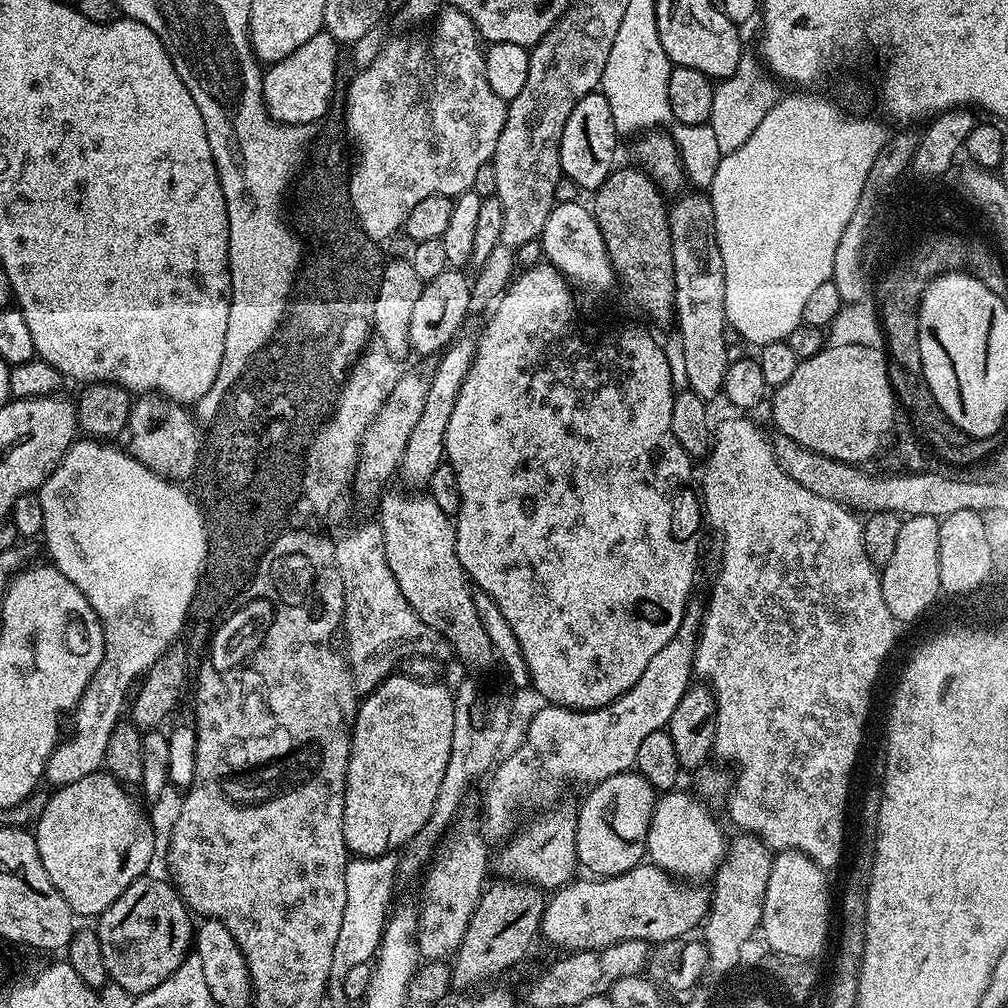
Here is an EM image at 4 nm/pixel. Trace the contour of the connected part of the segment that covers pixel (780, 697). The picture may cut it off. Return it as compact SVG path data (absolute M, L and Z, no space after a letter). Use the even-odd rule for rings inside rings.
M724 420L714 428L711 455L703 461L704 477L699 477L702 493L702 512L706 524L716 528L720 535L720 565L712 580L712 593L708 608L702 612L700 639L696 641L696 657L692 663L695 675L703 678L712 689L716 700L716 733L713 753L726 763L736 763L736 780L731 781L727 793L728 816L740 827L741 833L756 836L776 852L801 852L818 867L831 870L844 852L844 811L848 808L848 779L864 740L864 723L868 720L868 707L872 704L872 687L880 676L880 667L888 651L896 644L898 621L890 614L886 598L882 598L882 582L878 566L866 554L864 526L861 517L851 508L836 501L812 494L805 486L790 478L775 461L769 433L764 433L752 420Z

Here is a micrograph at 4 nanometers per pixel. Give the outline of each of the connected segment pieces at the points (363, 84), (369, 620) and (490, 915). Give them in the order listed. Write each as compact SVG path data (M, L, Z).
M451 6L441 7L437 11L434 19L427 26L420 26L417 32L408 32L405 36L396 36L381 51L375 53L374 62L370 63L366 69L355 73L352 85L348 88L348 101L344 104L344 120L348 123L348 132L352 135L352 140L356 143L356 169L351 169L348 176L348 201L352 203L352 213L356 215L356 221L360 223L360 228L369 240L383 242L387 236L392 236L395 232L399 233L404 227L406 218L422 198L431 196L450 196L458 197L464 192L471 192L474 178L477 171L482 166L490 163L498 134L502 134L502 126L506 122L508 105L494 90L490 90L490 82L486 82L486 62L484 61L485 49L476 28L472 25L472 20L466 18Z
M375 521L360 524L356 528L348 531L341 539L335 541L334 561L339 570L342 586L345 590L344 613L342 615L342 632L346 634L348 648L346 647L346 659L348 668L352 672L352 685L357 693L367 694L375 690L384 680L393 675L396 663L404 662L410 656L430 656L435 657L438 652L449 651L448 643L440 639L437 632L402 598L402 590L398 590L398 582L394 579L393 571L390 570L389 563L386 562L385 536L379 523Z
M511 878L501 879L500 884L489 883L480 895L478 906L470 918L470 926L466 926L466 934L462 934L460 949L456 955L451 957L450 967L452 969L452 988L472 988L482 980L488 980L507 968L512 968L528 952L532 939L537 939L540 930L540 919L544 913L546 896L535 884L517 882Z

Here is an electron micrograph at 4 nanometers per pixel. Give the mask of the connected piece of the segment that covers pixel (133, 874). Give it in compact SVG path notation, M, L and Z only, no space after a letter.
M101 770L78 778L78 782L61 784L45 802L45 808L34 821L34 835L42 866L50 874L50 882L66 898L77 917L98 918L132 883L149 871L148 863L156 852L156 832L140 804L115 777Z

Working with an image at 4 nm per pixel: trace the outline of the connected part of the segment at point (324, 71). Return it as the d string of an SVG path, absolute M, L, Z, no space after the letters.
M322 30L310 38L310 42L302 42L294 54L286 54L276 64L267 65L264 72L264 85L262 94L264 95L264 107L267 115L272 116L277 123L281 125L288 124L309 124L318 118L329 115L328 99L332 96L332 91L336 88L336 63L340 60L341 45L331 36L330 33Z

